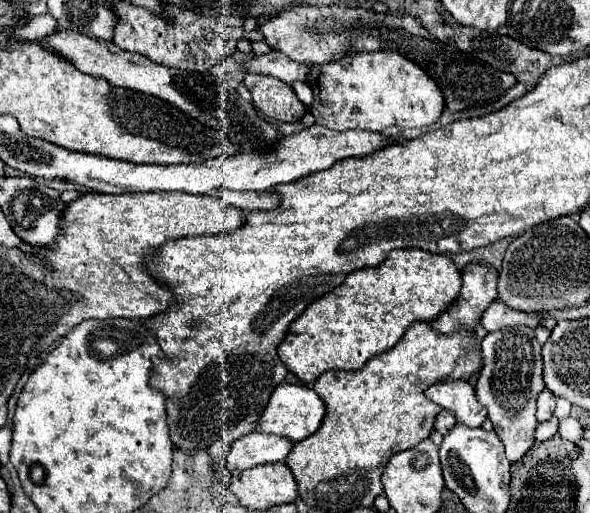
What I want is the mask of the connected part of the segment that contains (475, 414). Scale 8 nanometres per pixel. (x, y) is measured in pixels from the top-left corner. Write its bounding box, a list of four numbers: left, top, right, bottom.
[425,380,487,428]

